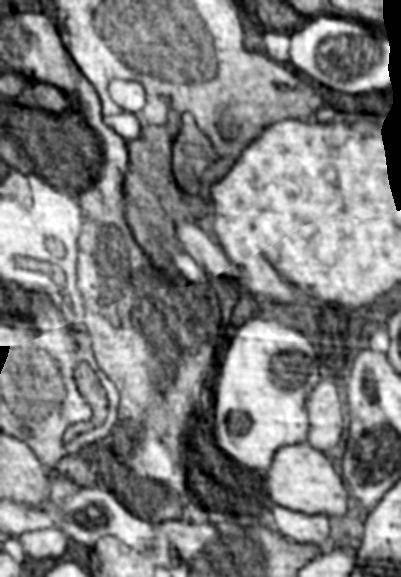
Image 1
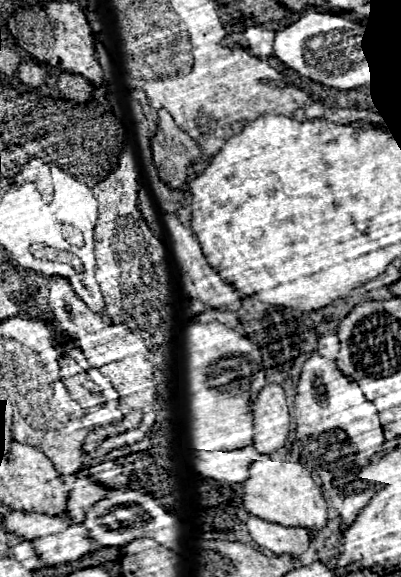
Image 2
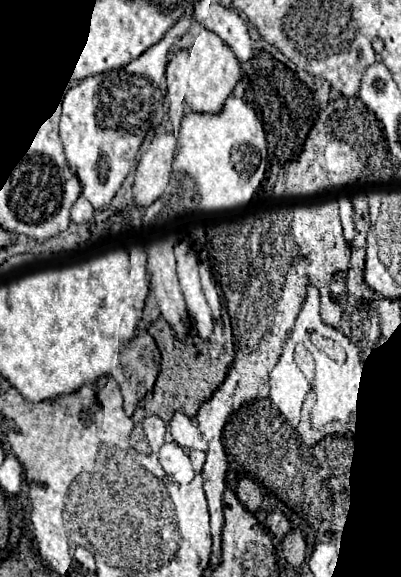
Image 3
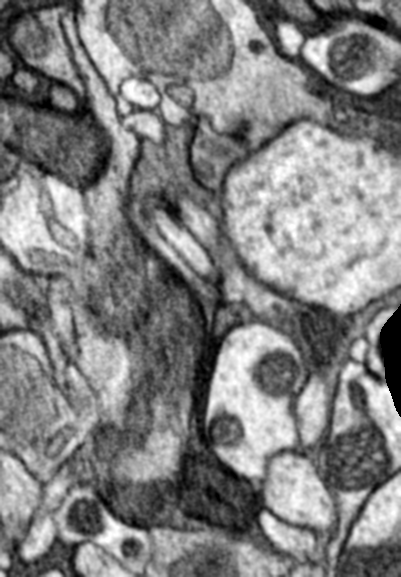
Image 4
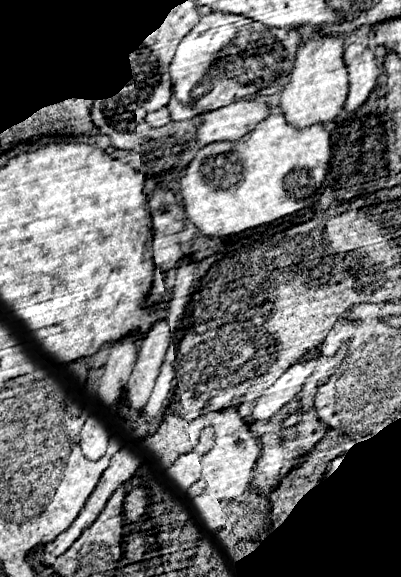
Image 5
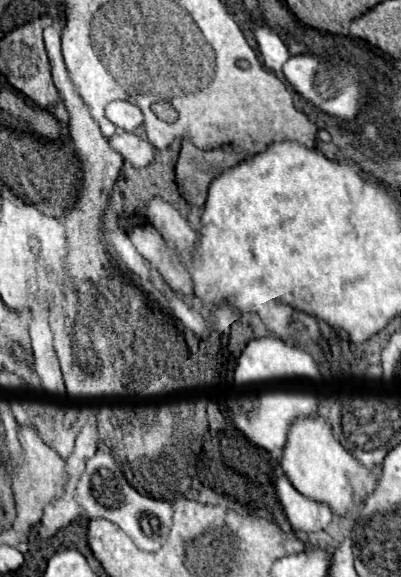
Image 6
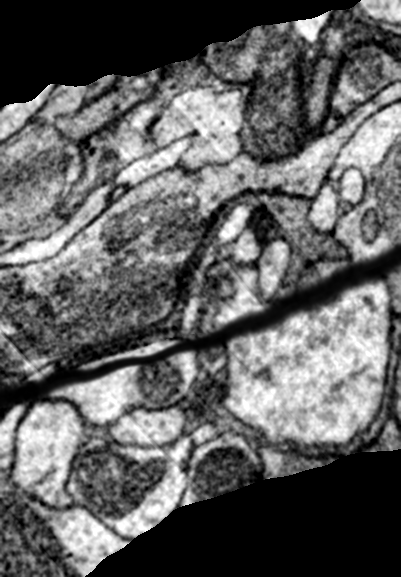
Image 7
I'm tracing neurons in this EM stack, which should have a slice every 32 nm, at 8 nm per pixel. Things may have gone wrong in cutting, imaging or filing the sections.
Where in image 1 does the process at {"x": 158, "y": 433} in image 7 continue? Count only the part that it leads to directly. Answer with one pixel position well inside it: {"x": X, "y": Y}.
{"x": 325, "y": 427}

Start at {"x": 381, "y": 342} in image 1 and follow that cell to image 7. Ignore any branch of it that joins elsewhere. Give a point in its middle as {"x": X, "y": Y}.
{"x": 205, "y": 433}

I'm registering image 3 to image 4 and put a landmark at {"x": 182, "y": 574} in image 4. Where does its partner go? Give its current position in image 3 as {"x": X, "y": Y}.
{"x": 341, "y": 36}

